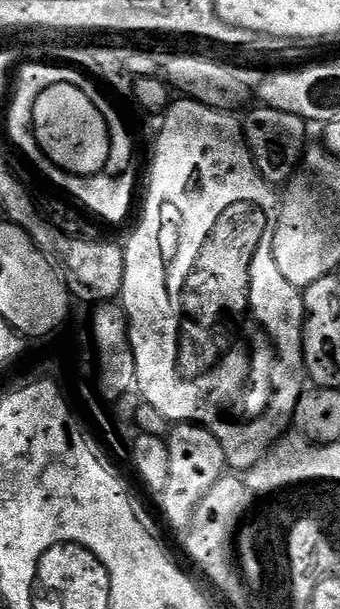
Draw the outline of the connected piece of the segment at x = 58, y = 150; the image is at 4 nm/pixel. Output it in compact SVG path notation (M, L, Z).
M69 83L50 85L31 104L30 118L40 148L64 172L98 175L109 166L112 140L108 134L108 124L102 121L100 111L90 105L90 97L86 97L82 89L74 89L74 85Z

